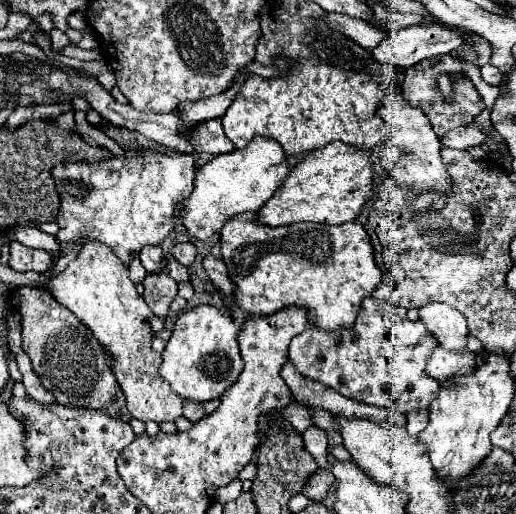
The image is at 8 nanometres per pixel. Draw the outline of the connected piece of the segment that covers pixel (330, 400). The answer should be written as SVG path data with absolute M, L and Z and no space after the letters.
M289 362L283 366L281 376L283 376L285 384L289 386L289 390L293 392L293 396L305 406L323 408L323 410L329 410L331 414L341 414L341 416L349 416L349 418L359 416L359 418L369 418L369 420L377 420L377 422L391 422L389 410L349 400L349 398L341 396L339 392L325 388L321 382L303 378Z

